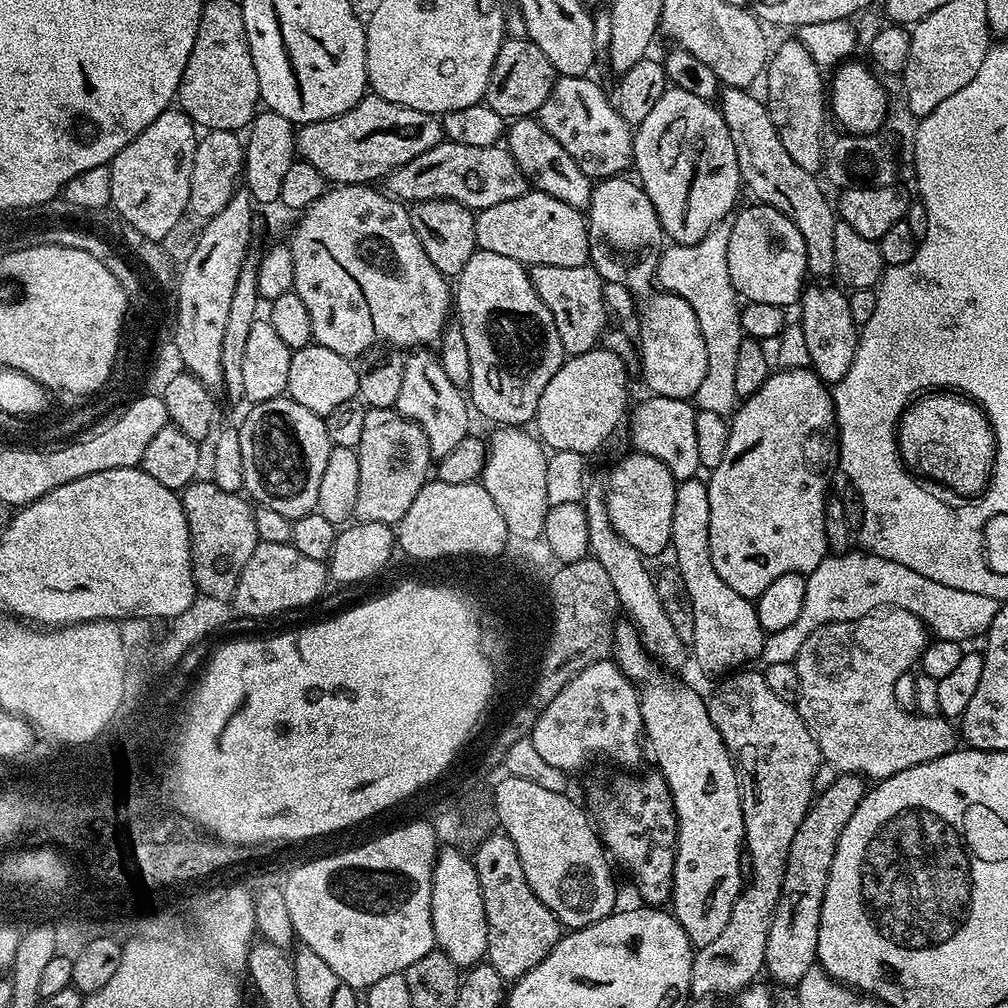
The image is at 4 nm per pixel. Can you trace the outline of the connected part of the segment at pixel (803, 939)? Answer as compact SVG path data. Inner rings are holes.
M840 774L835 777L824 793L817 795L808 807L808 813L802 818L802 826L798 826L798 834L794 834L794 842L790 842L790 850L786 858L786 870L782 878L782 894L778 898L778 906L774 910L774 918L770 922L770 934L766 938L766 954L764 955L764 972L772 975L777 984L798 986L810 969L817 967L816 951L818 950L818 930L822 918L822 902L826 894L826 886L830 878L830 870L834 866L834 854L838 850L838 842L842 838L842 830L846 830L846 822L854 818L854 810L862 802L866 791L866 780L855 774Z

